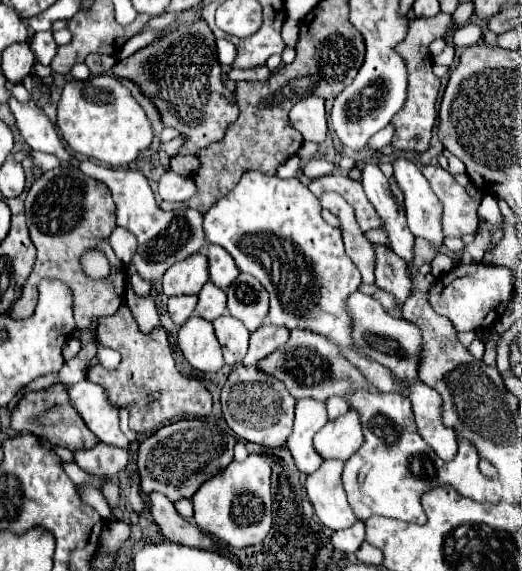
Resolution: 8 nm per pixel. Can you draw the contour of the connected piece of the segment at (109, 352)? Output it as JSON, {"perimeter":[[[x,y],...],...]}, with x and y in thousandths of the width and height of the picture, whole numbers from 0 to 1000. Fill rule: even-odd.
{"perimeter":[[[178,578],[174,588],[178,588],[178,599],[182,599],[182,606],[186,606],[186,630],[190,630],[201,644],[220,648],[220,644],[228,641],[228,634],[232,634],[232,620],[228,620],[224,613],[216,613],[216,609],[197,606],[197,602],[190,599],[190,592],[186,592],[186,578]]]}

